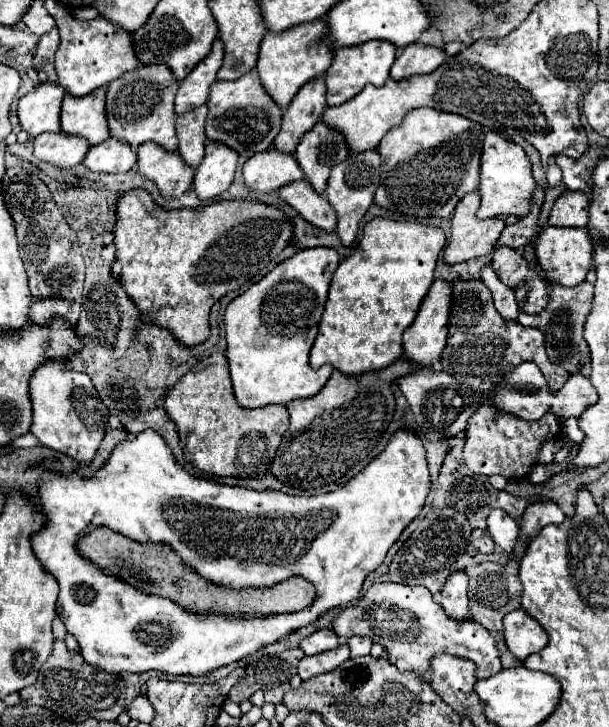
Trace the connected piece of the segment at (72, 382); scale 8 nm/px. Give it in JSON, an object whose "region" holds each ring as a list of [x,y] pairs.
{"region":[[[61,360],[45,362],[31,378],[33,400],[33,426],[31,432],[39,442],[59,454],[77,460],[81,466],[89,466],[99,450],[99,444],[107,432],[109,412],[87,374],[77,374]]]}

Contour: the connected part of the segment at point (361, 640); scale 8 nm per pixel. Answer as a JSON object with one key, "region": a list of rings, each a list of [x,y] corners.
{"region":[[[355,636],[355,638],[349,638],[347,644],[351,648],[351,658],[357,658],[357,656],[367,656],[373,642],[365,636]]]}

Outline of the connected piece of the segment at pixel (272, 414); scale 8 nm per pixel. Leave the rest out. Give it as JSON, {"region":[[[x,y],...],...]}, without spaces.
{"region":[[[225,358],[199,372],[187,372],[169,390],[165,410],[179,428],[179,440],[187,460],[209,476],[265,476],[285,428],[289,428],[289,412],[283,404],[269,404],[255,410],[245,410],[237,404]]]}

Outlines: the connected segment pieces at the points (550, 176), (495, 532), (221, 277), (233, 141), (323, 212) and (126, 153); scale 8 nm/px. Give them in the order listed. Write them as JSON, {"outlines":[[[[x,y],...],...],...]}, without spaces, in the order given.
{"outlines":[[[[549,158],[549,160],[547,160],[547,166],[549,166],[549,168],[547,168],[547,180],[549,180],[549,186],[553,188],[553,186],[557,186],[557,184],[561,182],[561,178],[563,178],[563,176],[561,176],[561,168],[555,164],[555,158]]],[[[493,510],[491,516],[487,518],[487,530],[491,532],[495,544],[501,550],[513,552],[513,548],[519,540],[519,526],[509,514],[505,514],[503,510]]],[[[137,188],[121,194],[117,202],[117,224],[113,234],[117,260],[121,260],[123,266],[121,284],[137,304],[141,316],[167,328],[181,344],[195,346],[209,338],[211,306],[227,292],[257,280],[289,244],[293,236],[293,224],[283,210],[271,204],[239,198],[221,200],[201,210],[163,210],[153,202],[147,190]]],[[[255,68],[241,76],[241,80],[217,80],[211,86],[207,106],[207,138],[219,140],[239,154],[247,152],[247,156],[253,156],[257,152],[265,152],[271,148],[275,136],[279,134],[283,112],[277,108],[277,104],[273,104],[273,98],[265,92],[265,88],[261,88],[261,80]]],[[[301,178],[293,184],[287,184],[279,190],[279,194],[287,204],[291,204],[305,220],[309,220],[317,228],[323,228],[327,232],[333,232],[337,228],[337,214],[333,212],[333,206],[323,194],[313,192],[309,180]]],[[[109,136],[101,144],[89,148],[83,164],[89,166],[93,172],[127,172],[135,166],[137,152],[129,148],[129,144],[121,144],[121,140],[113,140]]]]}

